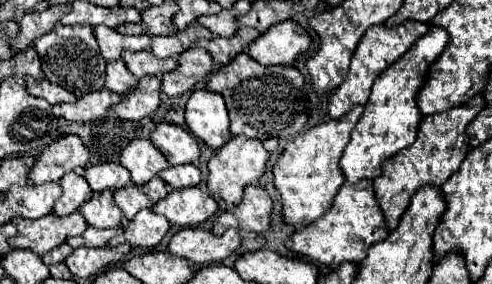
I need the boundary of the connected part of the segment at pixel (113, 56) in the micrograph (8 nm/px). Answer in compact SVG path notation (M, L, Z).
M96 26L94 36L98 40L98 48L106 60L118 60L122 54L122 34L108 26Z

